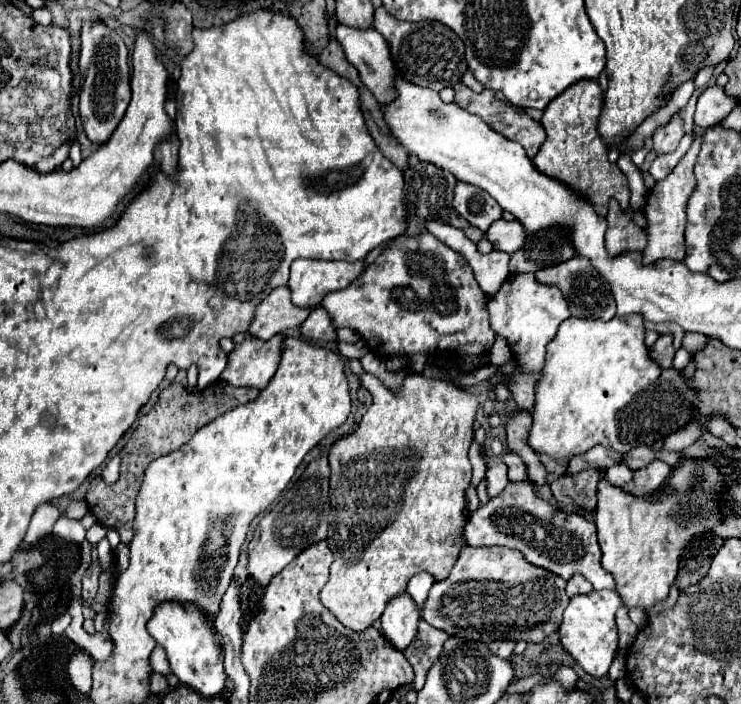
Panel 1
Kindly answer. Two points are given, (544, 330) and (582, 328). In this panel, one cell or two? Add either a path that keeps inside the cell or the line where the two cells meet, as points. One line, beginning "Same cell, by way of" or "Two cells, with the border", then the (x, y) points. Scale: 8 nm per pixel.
Two cells, with the border (541, 374), (543, 372), (543, 369), (545, 368), (547, 345), (555, 338), (559, 325), (563, 321), (565, 321), (565, 319), (568, 319), (571, 316)

